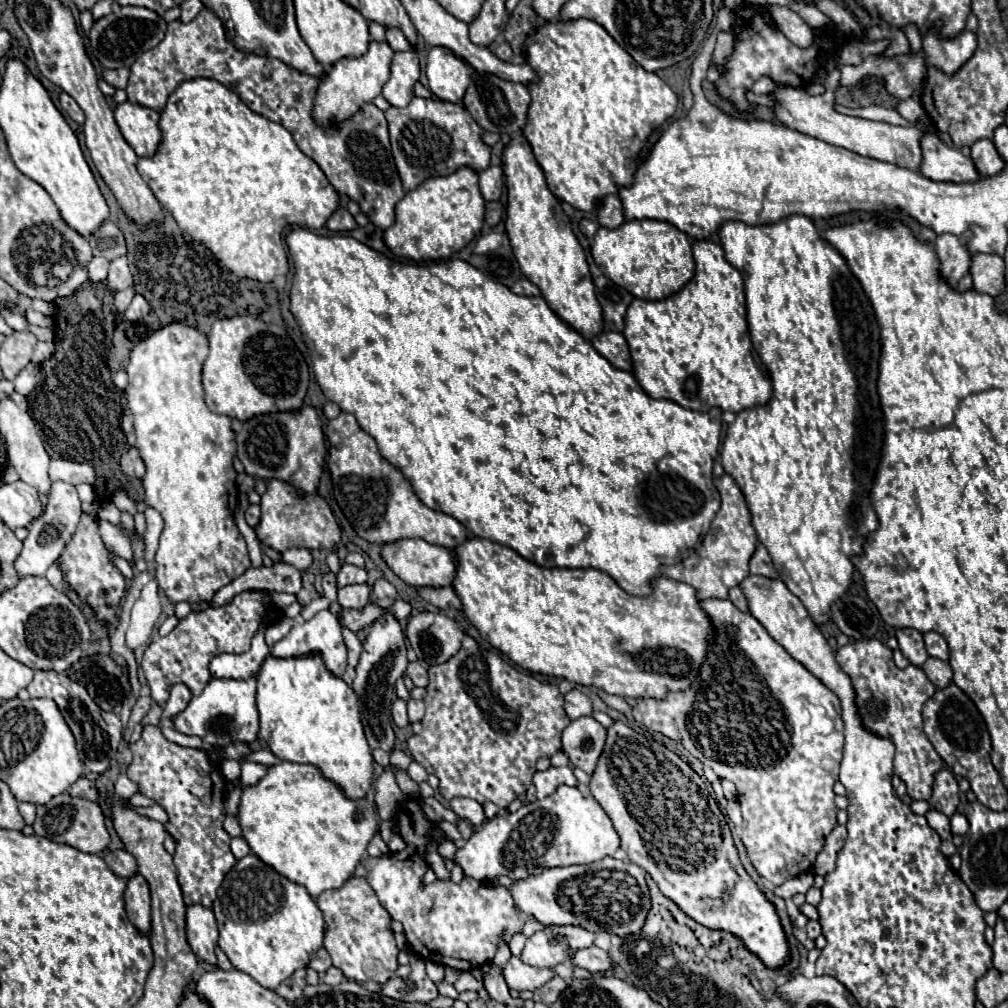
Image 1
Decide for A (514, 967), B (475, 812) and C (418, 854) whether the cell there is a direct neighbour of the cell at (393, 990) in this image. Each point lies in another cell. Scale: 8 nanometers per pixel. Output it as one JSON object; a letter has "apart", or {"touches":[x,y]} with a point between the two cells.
{"A":"apart","B":"apart","C":{"touches":[417,955]}}

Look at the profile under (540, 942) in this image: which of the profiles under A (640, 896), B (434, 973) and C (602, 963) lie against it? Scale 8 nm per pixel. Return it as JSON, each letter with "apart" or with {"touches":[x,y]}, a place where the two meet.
{"A":{"touches":[574,925]},"B":"apart","C":{"touches":[578,949]}}

